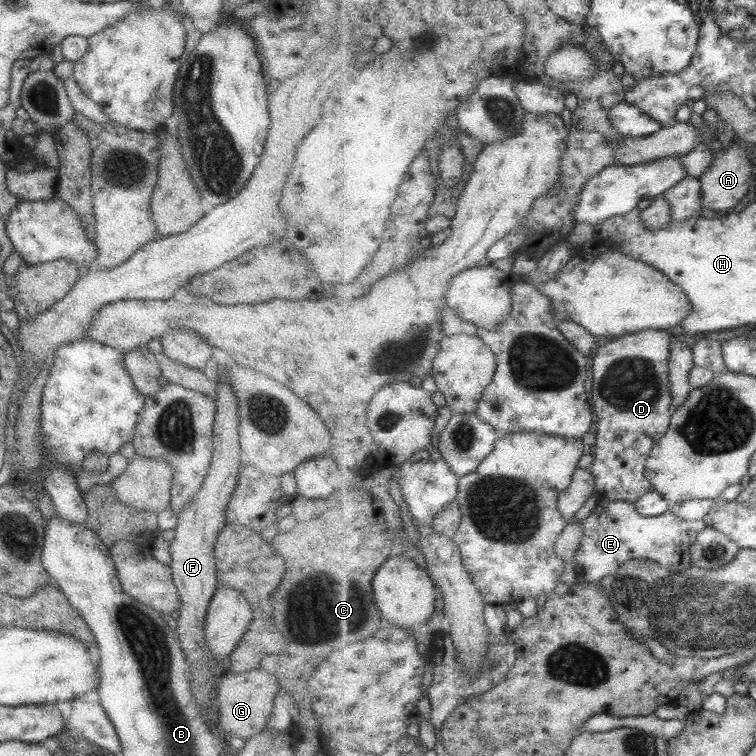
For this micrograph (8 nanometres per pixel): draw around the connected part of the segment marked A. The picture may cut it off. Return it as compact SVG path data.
M742 142L729 144L721 151L721 154L717 152L713 164L709 164L709 170L699 178L701 179L703 207L718 215L734 212L736 206L741 204L743 196L747 196L747 192L751 188L753 168L755 166L747 158L746 145Z

